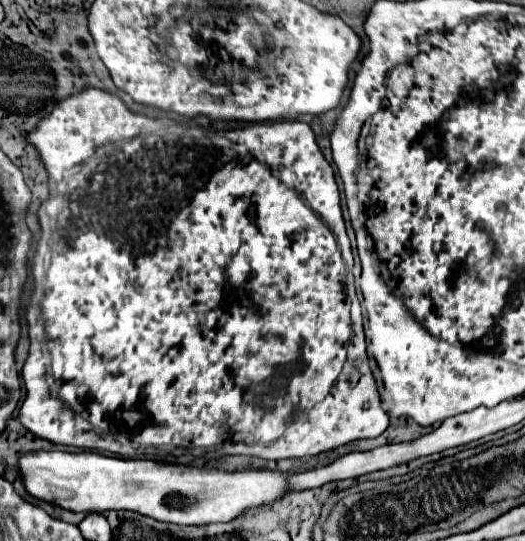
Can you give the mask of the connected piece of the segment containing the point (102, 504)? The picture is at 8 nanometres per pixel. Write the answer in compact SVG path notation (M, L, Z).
M27 452L17 462L19 474L25 490L37 500L49 502L53 506L71 512L107 512L107 510L131 510L161 522L171 524L211 524L211 522L231 522L235 516L247 512L247 508L257 508L271 504L287 494L287 480L291 474L271 472L271 470L245 470L245 472L221 472L221 470L199 470L193 466L151 462L151 460L119 460L95 452Z

